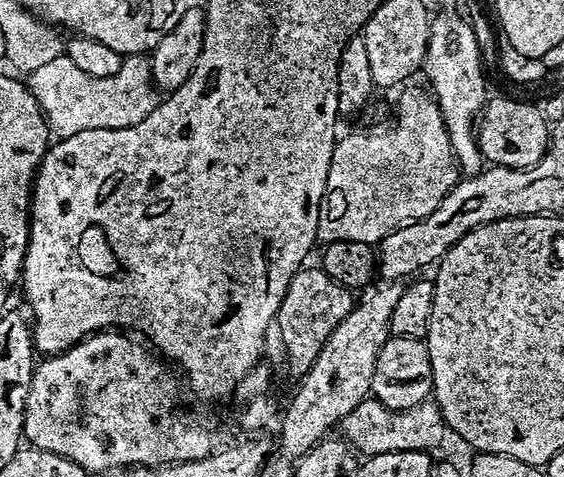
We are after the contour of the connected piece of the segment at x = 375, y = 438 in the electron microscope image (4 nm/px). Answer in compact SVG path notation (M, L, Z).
M370 396L362 400L351 412L347 412L347 416L339 423L339 434L356 453L358 450L361 456L372 456L374 454L382 454L383 452L436 451L436 446L444 440L445 434L447 435L447 427L436 401L426 400L415 404L415 408L392 410L384 406L382 402L378 402L376 398Z

